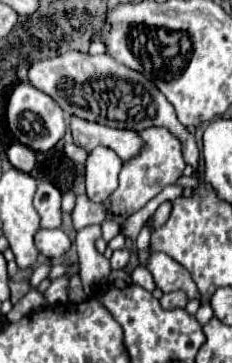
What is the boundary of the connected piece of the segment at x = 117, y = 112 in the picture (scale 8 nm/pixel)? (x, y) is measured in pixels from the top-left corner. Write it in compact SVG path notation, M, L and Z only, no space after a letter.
M68 51L56 57L40 59L28 67L28 81L46 95L50 95L66 115L76 115L86 121L116 129L142 131L152 125L168 127L184 143L184 161L192 165L194 171L198 169L200 151L194 143L194 135L188 133L184 125L180 125L170 101L158 91L158 87L150 79L114 61L110 55L88 55L82 51Z

